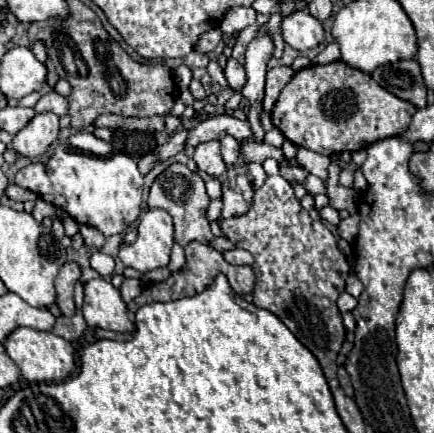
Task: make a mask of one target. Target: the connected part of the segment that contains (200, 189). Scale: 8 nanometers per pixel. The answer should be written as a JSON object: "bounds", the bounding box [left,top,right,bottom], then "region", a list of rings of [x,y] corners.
{"bounds":[147,162,213,248],"region":[[[179,162],[171,164],[167,170],[163,170],[155,178],[151,192],[149,192],[149,198],[147,198],[147,204],[149,204],[149,208],[163,208],[171,214],[173,226],[175,226],[175,242],[181,244],[183,248],[193,240],[197,240],[201,244],[209,244],[213,240],[213,234],[209,230],[209,222],[205,218],[205,210],[209,204],[205,184],[203,184],[201,176],[191,172],[185,164],[179,164]]]}

